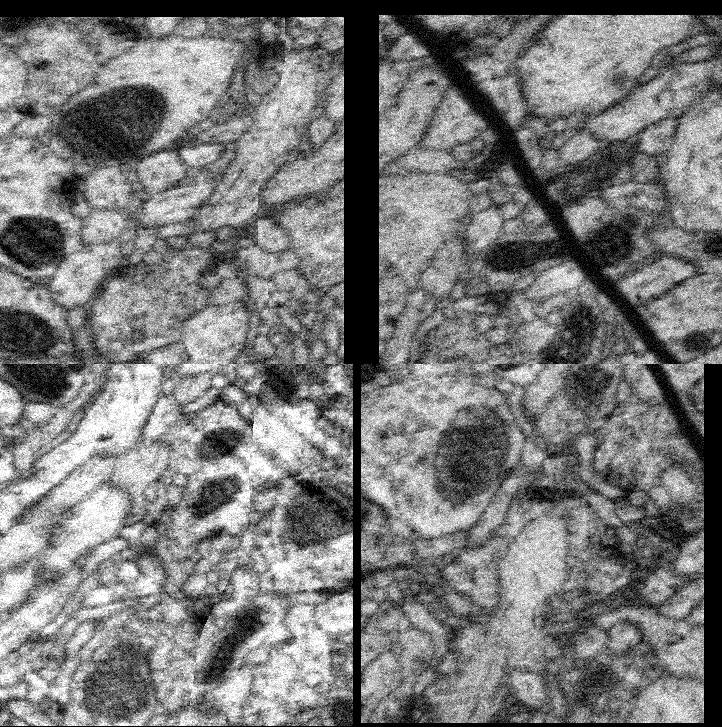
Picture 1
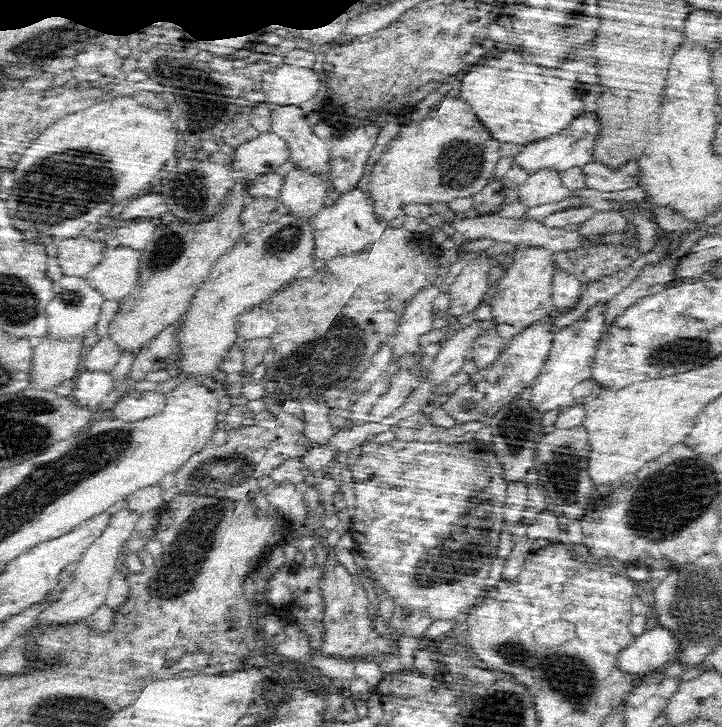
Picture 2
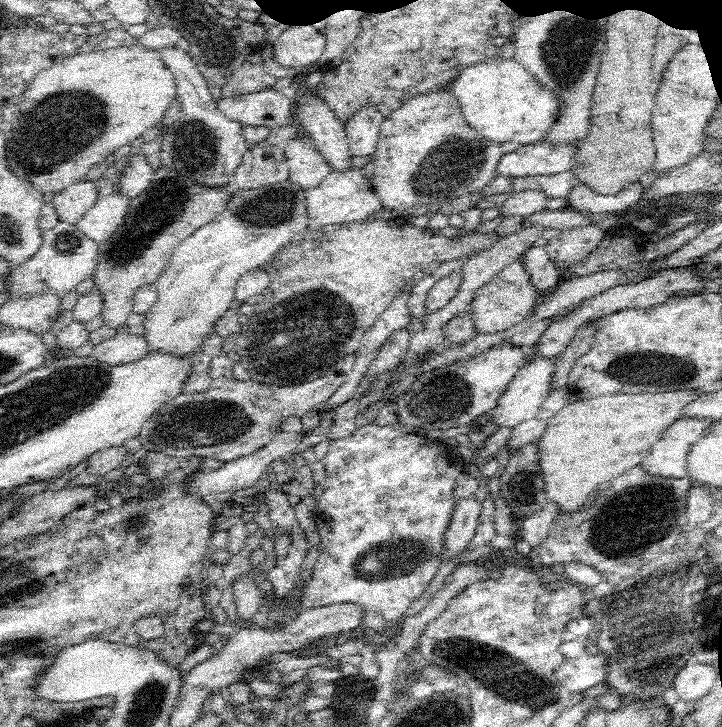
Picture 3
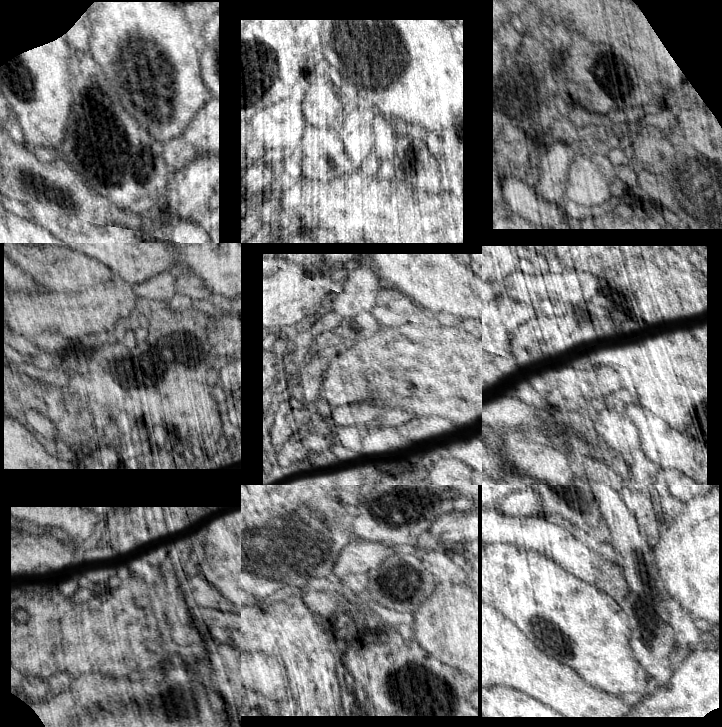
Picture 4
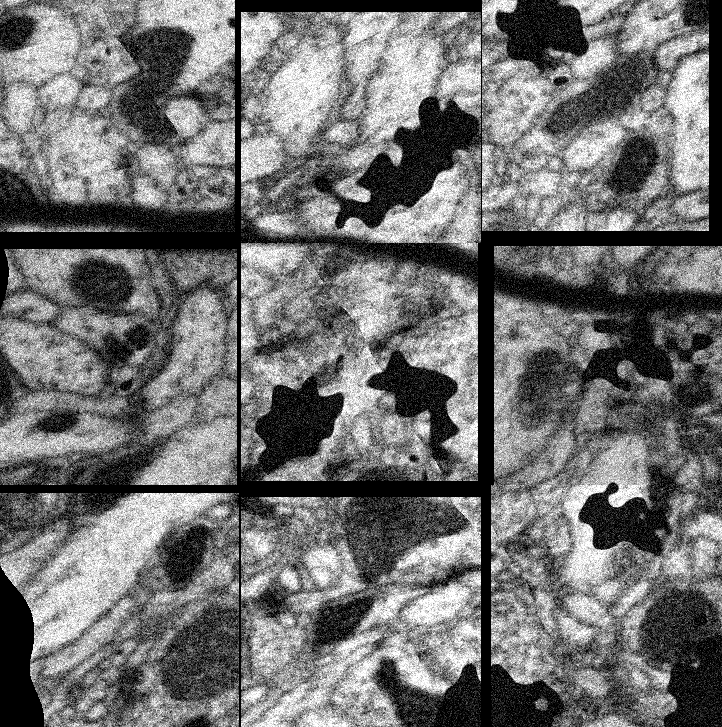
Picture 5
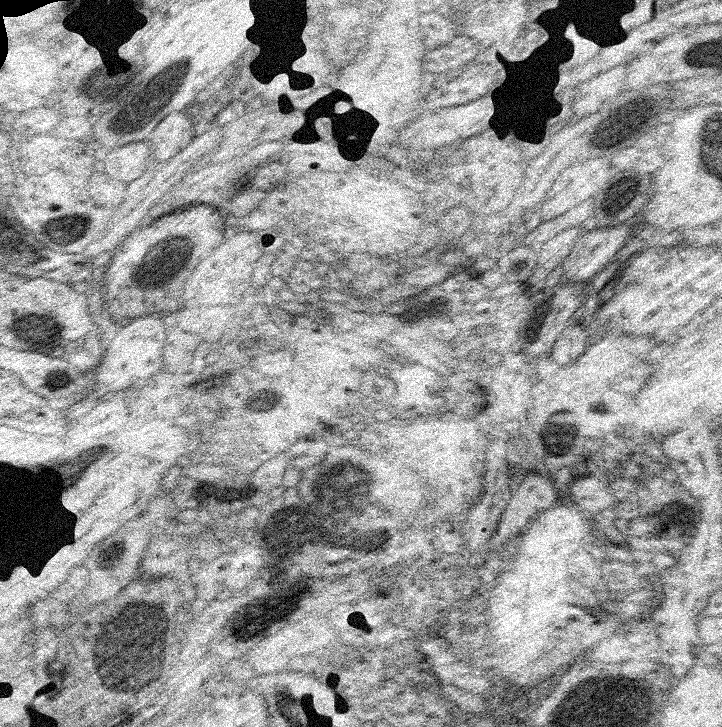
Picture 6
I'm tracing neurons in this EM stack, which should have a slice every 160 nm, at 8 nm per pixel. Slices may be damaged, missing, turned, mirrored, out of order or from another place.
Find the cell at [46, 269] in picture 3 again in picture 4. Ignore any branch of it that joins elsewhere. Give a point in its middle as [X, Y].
[281, 125]

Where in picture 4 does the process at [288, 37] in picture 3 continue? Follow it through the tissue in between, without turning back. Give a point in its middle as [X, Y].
[588, 186]

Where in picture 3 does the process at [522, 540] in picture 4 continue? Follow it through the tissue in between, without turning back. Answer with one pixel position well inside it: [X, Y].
[523, 399]

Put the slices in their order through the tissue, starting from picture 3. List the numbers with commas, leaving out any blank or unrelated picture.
3, 2, 4, 1, 5, 6

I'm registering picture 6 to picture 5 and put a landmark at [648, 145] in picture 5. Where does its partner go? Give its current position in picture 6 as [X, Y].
[635, 183]

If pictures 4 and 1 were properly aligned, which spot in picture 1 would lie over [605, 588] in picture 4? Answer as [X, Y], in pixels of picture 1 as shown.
[682, 276]

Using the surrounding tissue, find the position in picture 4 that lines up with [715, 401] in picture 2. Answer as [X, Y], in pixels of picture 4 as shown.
[519, 691]

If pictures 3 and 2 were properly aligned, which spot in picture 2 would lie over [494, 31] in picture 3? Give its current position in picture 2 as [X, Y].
[486, 35]

